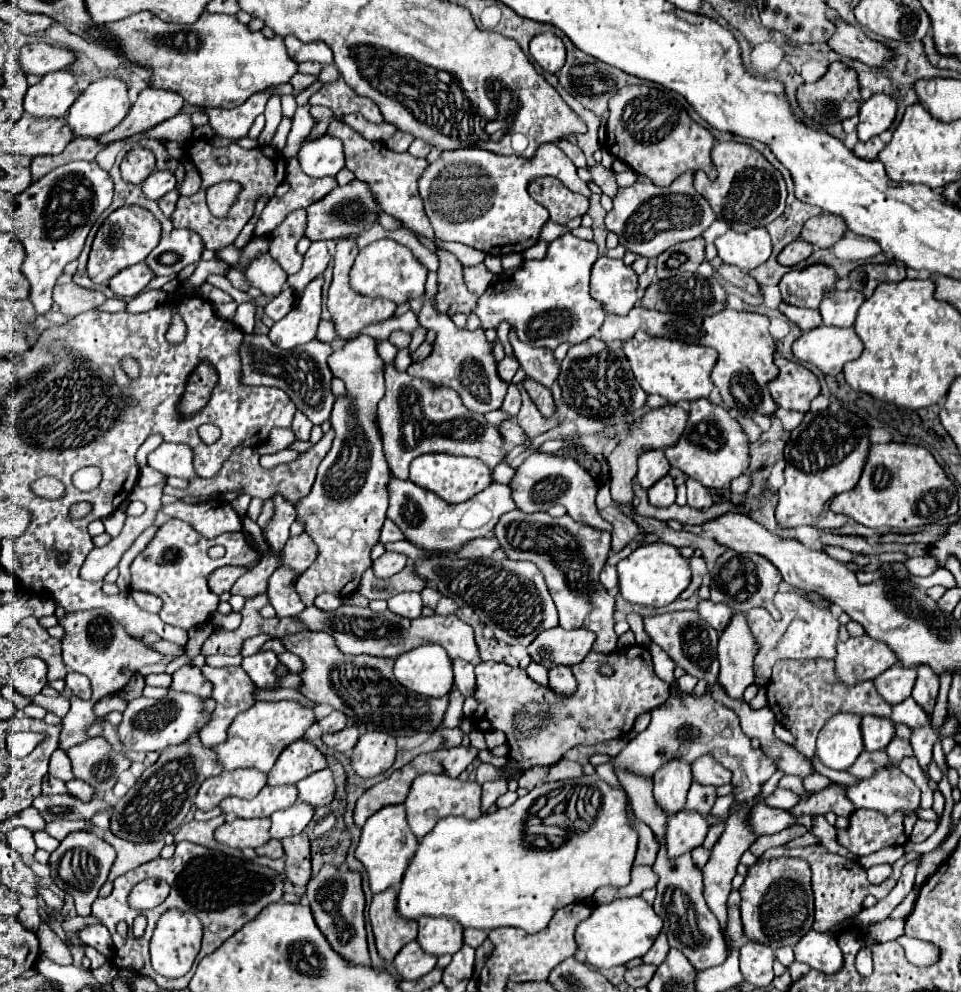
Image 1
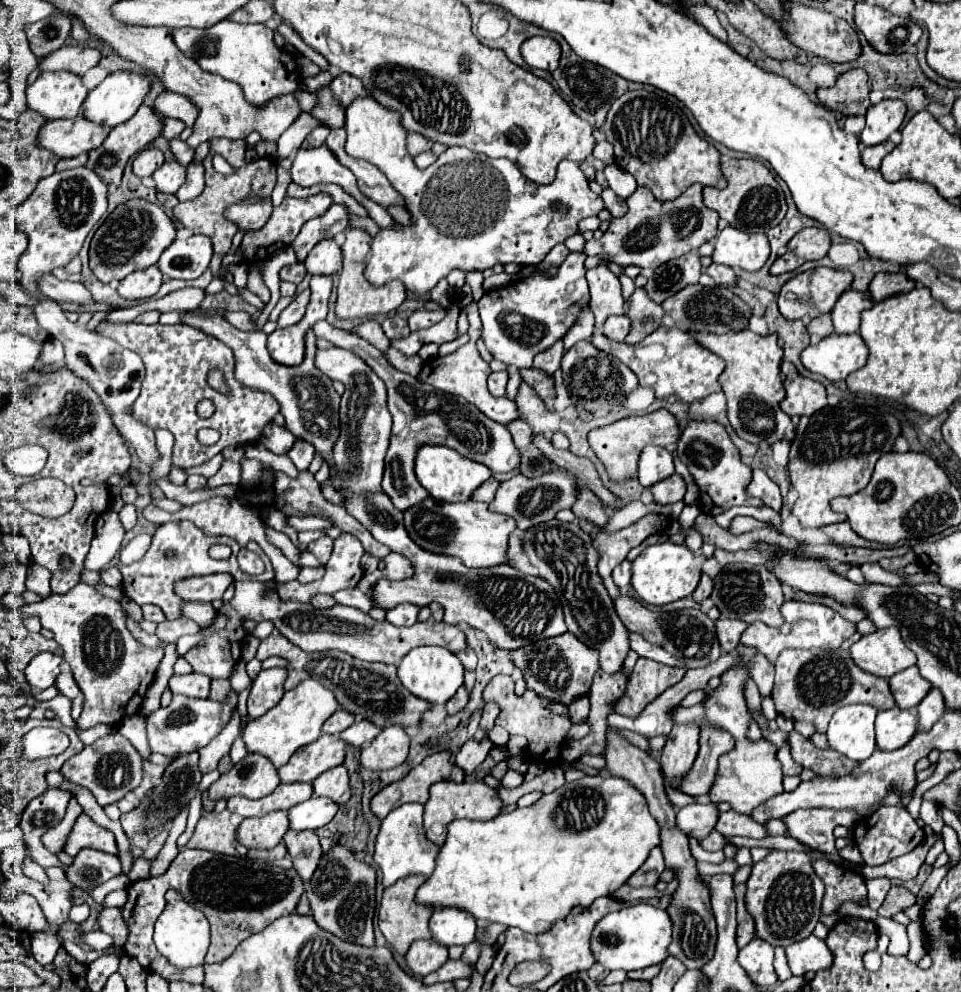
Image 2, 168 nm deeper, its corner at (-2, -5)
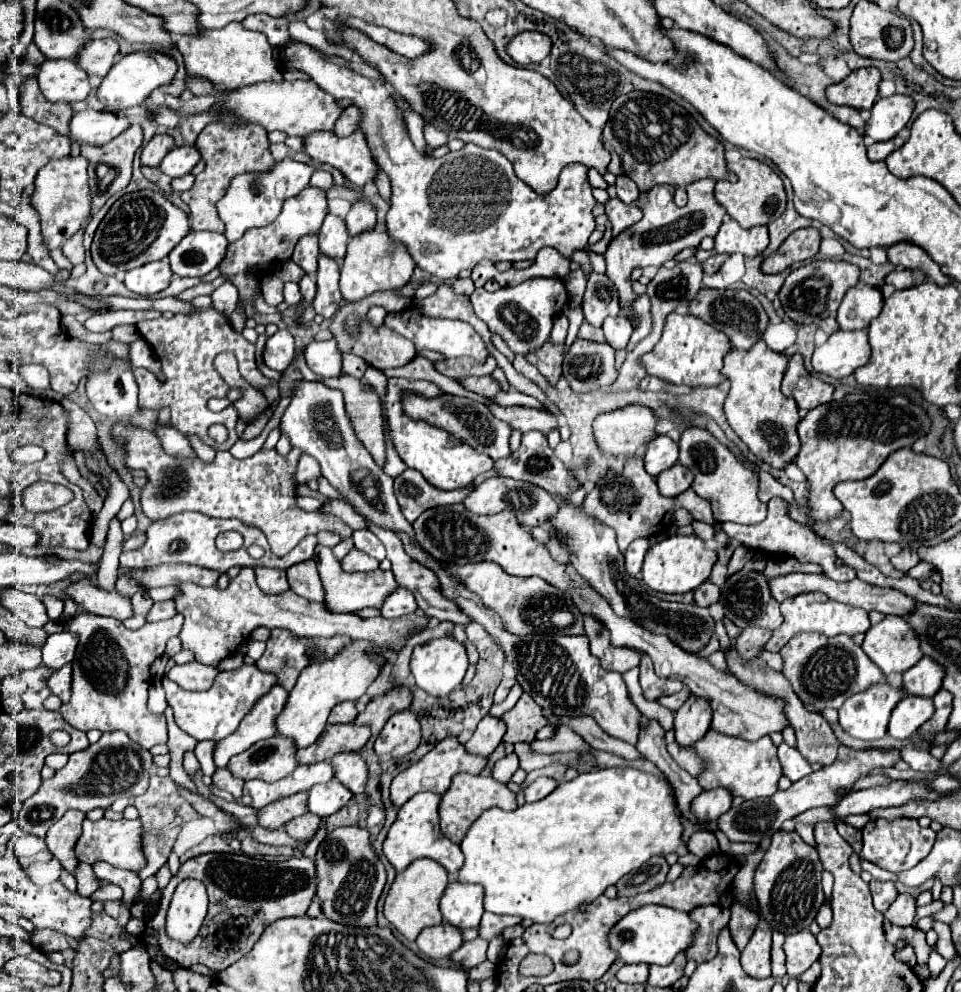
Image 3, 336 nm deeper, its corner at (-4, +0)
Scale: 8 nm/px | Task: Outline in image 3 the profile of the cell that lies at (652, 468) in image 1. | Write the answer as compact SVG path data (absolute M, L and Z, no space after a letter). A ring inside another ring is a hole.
M656 436L646 450L644 468L650 476L658 476L666 468L672 468L678 462L678 444L668 436Z

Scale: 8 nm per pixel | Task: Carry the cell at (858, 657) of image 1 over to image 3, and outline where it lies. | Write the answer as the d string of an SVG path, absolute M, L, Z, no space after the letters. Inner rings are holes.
M886 616L880 624L874 624L868 632L866 638L862 642L862 650L866 652L866 656L884 672L884 674L892 674L892 672L904 672L908 668L912 668L920 658L922 652L918 648L918 636L914 636L914 630L900 618L900 616Z

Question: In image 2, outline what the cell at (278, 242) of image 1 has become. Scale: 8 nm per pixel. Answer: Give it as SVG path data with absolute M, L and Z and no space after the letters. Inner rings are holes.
M282 267L282 271L280 271L280 279L290 281L294 285L300 285L304 277L306 277L304 267Z

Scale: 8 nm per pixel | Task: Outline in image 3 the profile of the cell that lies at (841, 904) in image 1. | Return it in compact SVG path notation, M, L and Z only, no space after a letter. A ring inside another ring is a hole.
M898 894L898 898L884 912L884 918L898 926L910 926L916 916L916 898L910 894Z

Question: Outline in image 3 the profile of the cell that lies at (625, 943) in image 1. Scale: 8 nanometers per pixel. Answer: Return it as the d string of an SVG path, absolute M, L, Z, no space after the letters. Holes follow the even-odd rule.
M646 904L638 910L622 916L608 932L608 944L618 954L618 958L626 964L660 964L666 966L674 960L674 956L686 950L692 944L696 924L690 920L686 912L672 910L668 906Z

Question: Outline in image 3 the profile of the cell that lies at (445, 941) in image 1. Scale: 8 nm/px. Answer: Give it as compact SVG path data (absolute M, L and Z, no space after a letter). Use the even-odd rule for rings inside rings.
M450 882L440 900L440 912L444 922L454 924L458 930L478 928L484 914L482 888L478 884Z

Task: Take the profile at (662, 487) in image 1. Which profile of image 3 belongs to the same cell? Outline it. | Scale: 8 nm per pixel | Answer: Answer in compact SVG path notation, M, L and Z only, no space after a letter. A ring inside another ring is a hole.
M674 464L666 472L660 472L656 482L658 482L658 490L662 496L678 496L690 488L692 472L682 464Z

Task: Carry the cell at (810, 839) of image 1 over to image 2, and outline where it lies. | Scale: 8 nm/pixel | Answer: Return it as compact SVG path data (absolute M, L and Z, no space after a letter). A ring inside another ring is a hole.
M848 845L843 849L839 849L838 853L847 862L865 865L856 845Z

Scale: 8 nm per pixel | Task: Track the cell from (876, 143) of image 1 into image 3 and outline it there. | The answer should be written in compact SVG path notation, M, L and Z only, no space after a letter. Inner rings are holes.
M888 140L888 142L874 142L872 146L868 146L868 158L870 160L886 160L886 156L890 152L894 152L894 150L896 150L896 146L894 146L892 140Z

